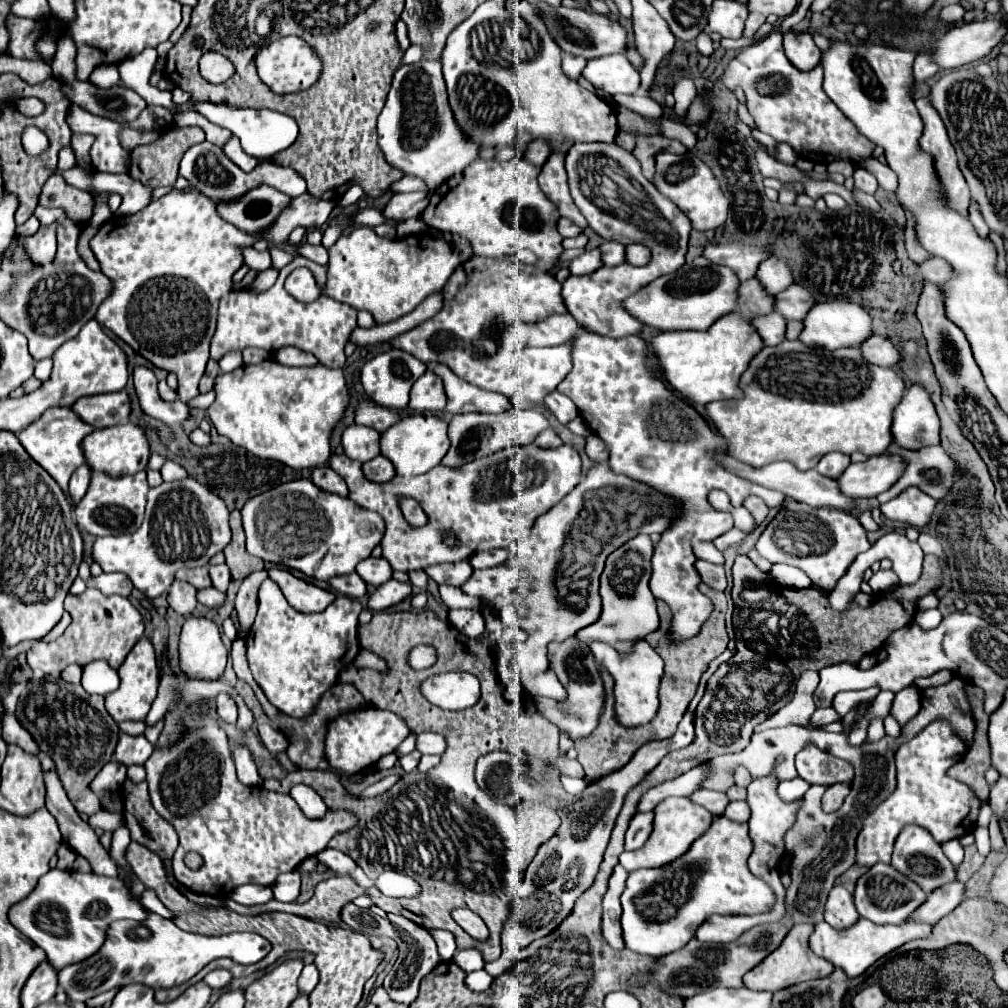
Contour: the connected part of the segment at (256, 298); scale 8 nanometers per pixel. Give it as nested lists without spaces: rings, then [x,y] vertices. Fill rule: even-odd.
[[[294,257],[294,261],[280,271],[278,281],[268,291],[254,293],[252,289],[238,289],[226,293],[220,299],[218,329],[212,337],[212,349],[210,349],[214,361],[220,361],[228,351],[242,351],[246,347],[260,347],[266,351],[278,351],[282,347],[298,347],[316,355],[318,361],[330,369],[344,367],[346,363],[344,345],[350,341],[350,333],[356,329],[356,309],[328,297],[320,297],[316,303],[294,301],[294,297],[290,297],[284,289],[284,279],[296,267],[308,267],[320,285],[326,279],[326,269],[328,269],[326,265],[318,265],[304,257]]]

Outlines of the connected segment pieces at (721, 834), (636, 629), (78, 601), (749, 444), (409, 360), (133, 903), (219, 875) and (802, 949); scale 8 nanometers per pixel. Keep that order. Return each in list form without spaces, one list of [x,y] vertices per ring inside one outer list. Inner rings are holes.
[[[714,817],[710,829],[706,829],[706,831],[690,845],[690,849],[688,849],[684,855],[680,855],[678,859],[674,859],[672,863],[666,863],[664,867],[656,867],[656,869],[636,869],[636,871],[632,871],[630,877],[628,877],[628,881],[626,881],[626,889],[624,889],[624,893],[622,893],[620,897],[622,911],[624,911],[624,913],[621,914],[620,923],[622,929],[624,929],[626,947],[632,949],[632,951],[636,951],[636,953],[642,953],[642,955],[662,957],[662,955],[668,955],[668,953],[672,953],[672,951],[682,949],[682,947],[694,937],[696,929],[698,929],[710,915],[756,915],[756,913],[766,913],[766,911],[770,911],[770,909],[774,907],[774,893],[772,893],[772,889],[770,889],[762,879],[754,877],[754,875],[750,873],[748,865],[746,865],[746,861],[748,861],[748,857],[750,857],[753,848],[754,845],[753,842],[750,841],[748,825],[746,825],[746,823],[736,823],[736,821],[730,821],[728,817]]]
[[[636,535],[634,539],[626,541],[622,547],[618,547],[614,553],[608,555],[606,559],[606,567],[600,575],[600,595],[602,595],[602,615],[594,625],[588,625],[586,629],[582,629],[576,639],[580,639],[582,643],[590,643],[590,641],[604,641],[608,645],[614,645],[614,649],[618,649],[620,653],[630,653],[634,641],[644,639],[648,633],[658,629],[658,613],[656,613],[656,599],[648,587],[650,575],[652,575],[652,567],[650,567],[650,559],[652,559],[654,547],[648,535]]]
[[[88,587],[82,595],[68,595],[64,601],[66,611],[72,615],[70,627],[54,641],[36,641],[26,651],[28,665],[44,673],[60,673],[68,665],[88,665],[96,659],[104,659],[112,669],[118,669],[136,641],[144,635],[144,621],[138,609],[122,595],[102,595],[98,589]]]
[[[782,341],[776,347],[764,347],[752,361],[740,379],[744,399],[714,401],[706,407],[706,419],[728,441],[728,451],[738,461],[750,467],[764,467],[774,461],[790,461],[796,469],[812,469],[826,453],[854,453],[878,455],[894,441],[890,425],[894,407],[904,393],[902,377],[886,367],[872,365],[862,357],[858,347],[846,347],[828,351],[822,347],[810,347],[802,341]]]
[[[392,349],[386,353],[380,353],[376,357],[372,357],[370,361],[366,361],[366,365],[360,371],[360,381],[362,381],[362,389],[364,393],[380,407],[386,409],[396,409],[402,411],[408,405],[408,393],[414,385],[414,381],[426,371],[426,365],[422,361],[418,361],[414,355],[400,351],[400,349]]]
[[[52,869],[40,877],[34,893],[18,901],[8,917],[10,923],[28,937],[34,945],[44,949],[48,963],[54,969],[64,969],[92,957],[106,939],[106,929],[116,919],[146,919],[146,909],[140,901],[132,899],[120,877],[104,877],[96,873],[60,871]]]
[[[208,699],[202,707],[190,705],[182,717],[184,735],[170,745],[156,747],[144,763],[154,809],[178,829],[180,845],[174,853],[178,883],[212,897],[222,897],[246,883],[272,885],[280,873],[294,871],[306,857],[322,851],[334,835],[346,833],[358,823],[358,817],[346,809],[328,809],[322,819],[308,819],[290,795],[242,785],[236,777],[228,735],[214,717],[206,715],[208,711],[214,713]],[[188,851],[202,855],[202,869],[192,871],[184,865]]]
[[[798,923],[790,929],[790,933],[784,937],[784,941],[780,943],[780,947],[776,951],[772,951],[760,965],[756,965],[750,973],[746,973],[744,977],[744,985],[748,989],[758,989],[758,991],[780,991],[784,987],[790,987],[794,983],[802,983],[808,979],[820,979],[826,977],[834,971],[834,965],[818,955],[814,955],[808,947],[808,939],[814,931],[814,925],[806,925],[806,923]]]

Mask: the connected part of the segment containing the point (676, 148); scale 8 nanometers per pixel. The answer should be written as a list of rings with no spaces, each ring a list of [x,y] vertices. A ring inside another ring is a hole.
[[[638,135],[636,137],[636,149],[634,149],[634,157],[640,161],[642,165],[642,173],[648,181],[654,179],[654,165],[656,165],[656,155],[660,151],[670,151],[670,153],[686,153],[686,147],[676,141],[676,139],[668,139],[664,135]]]

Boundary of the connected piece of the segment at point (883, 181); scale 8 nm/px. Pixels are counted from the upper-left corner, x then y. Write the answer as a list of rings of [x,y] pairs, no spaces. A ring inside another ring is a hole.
[[[868,157],[868,159],[864,159],[862,163],[864,163],[864,167],[878,179],[878,183],[880,183],[882,189],[886,189],[886,191],[890,191],[890,193],[896,193],[896,189],[898,189],[898,177],[896,177],[896,173],[894,173],[888,165],[882,165],[882,163],[880,163],[878,159],[874,159],[874,157]]]

